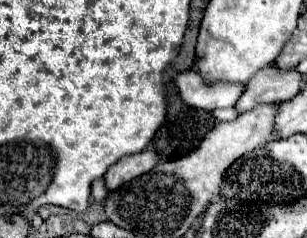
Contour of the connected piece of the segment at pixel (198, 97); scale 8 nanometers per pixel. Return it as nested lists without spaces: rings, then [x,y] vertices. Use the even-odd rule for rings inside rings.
[[[196,71],[176,75],[174,85],[184,105],[194,109],[204,109],[204,111],[234,107],[244,87],[244,85],[230,85],[230,83],[214,83],[214,87],[206,87],[202,83],[202,77],[196,75]]]

